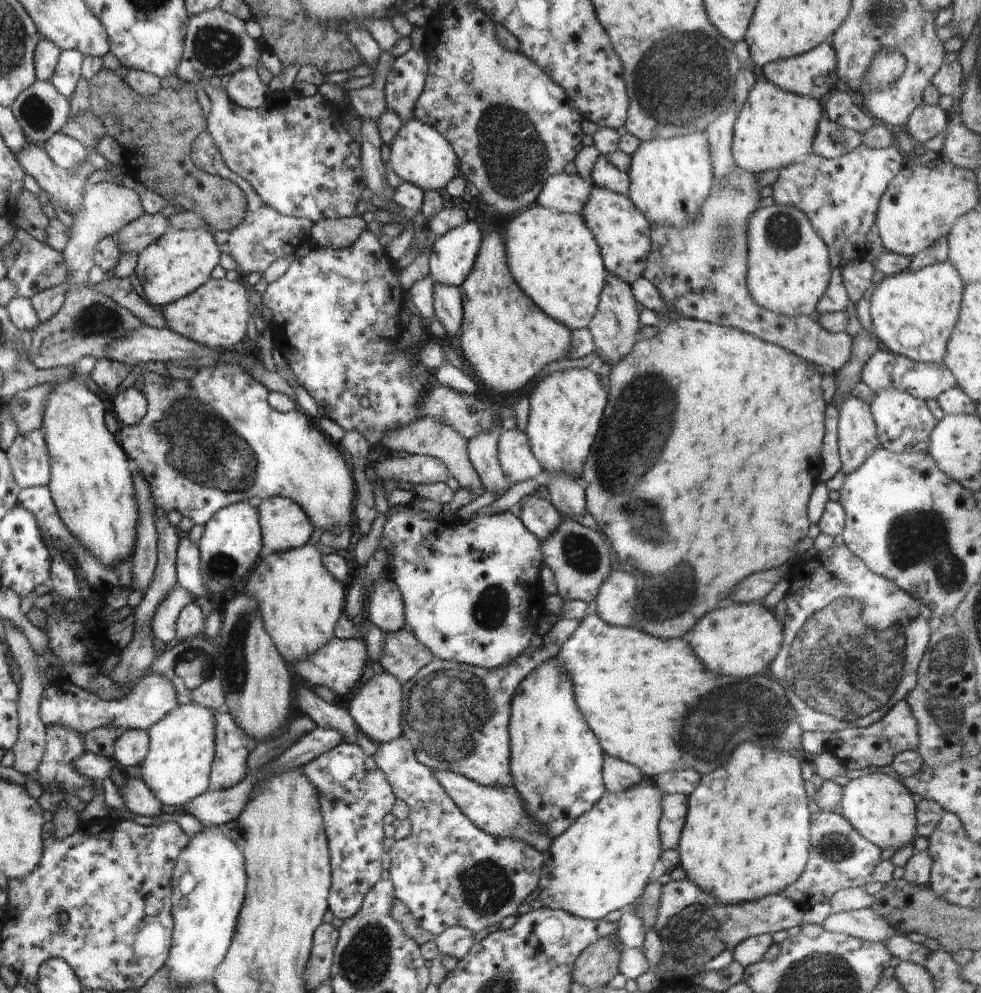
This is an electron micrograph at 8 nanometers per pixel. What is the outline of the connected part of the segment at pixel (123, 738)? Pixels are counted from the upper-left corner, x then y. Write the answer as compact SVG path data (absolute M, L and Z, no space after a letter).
M126 729L115 740L112 758L121 769L138 766L149 751L149 734L146 729Z

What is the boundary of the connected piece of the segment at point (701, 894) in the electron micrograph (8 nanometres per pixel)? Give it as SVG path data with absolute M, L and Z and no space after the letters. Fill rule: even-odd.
M682 879L681 881L670 881L662 885L661 896L658 904L657 919L654 930L660 934L671 916L684 911L690 905L702 905L711 909L717 903L715 896L703 891L692 881Z

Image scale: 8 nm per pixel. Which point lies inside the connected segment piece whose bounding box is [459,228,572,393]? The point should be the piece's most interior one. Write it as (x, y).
(508, 339)

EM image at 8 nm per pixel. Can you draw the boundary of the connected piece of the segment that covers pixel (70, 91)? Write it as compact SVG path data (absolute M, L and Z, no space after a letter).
M66 49L60 53L58 64L50 82L52 86L66 98L70 98L77 90L81 79L83 54L80 51Z

